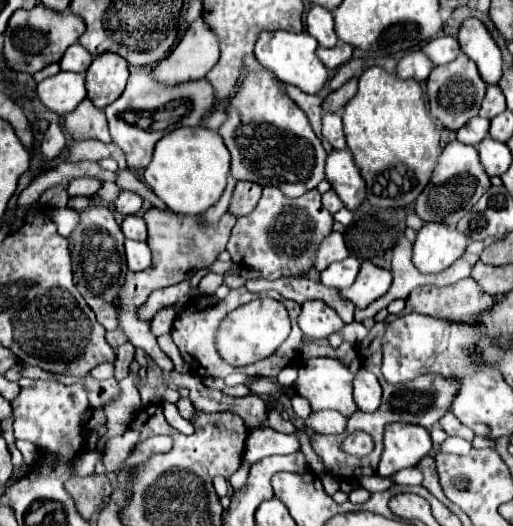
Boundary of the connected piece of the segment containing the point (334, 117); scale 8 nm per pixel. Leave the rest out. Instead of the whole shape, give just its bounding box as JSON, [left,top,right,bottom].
[322,113,346,149]

